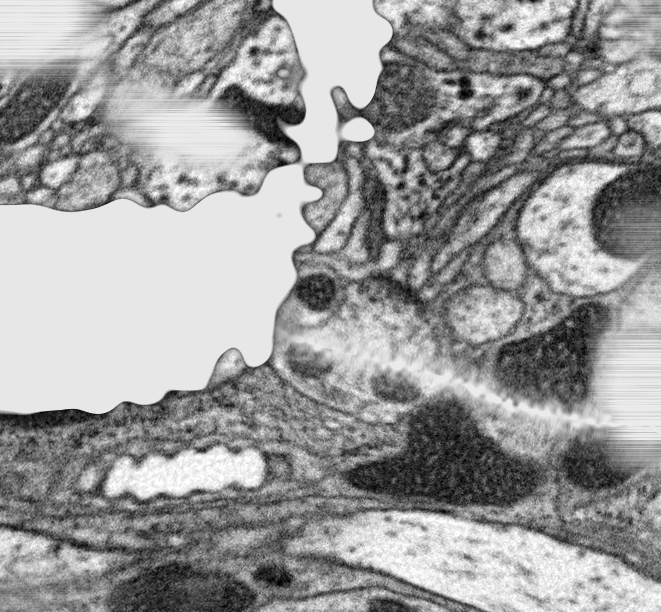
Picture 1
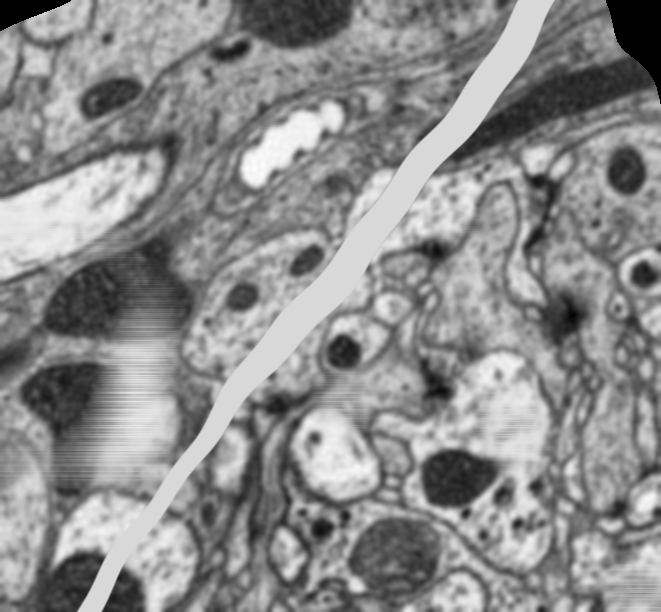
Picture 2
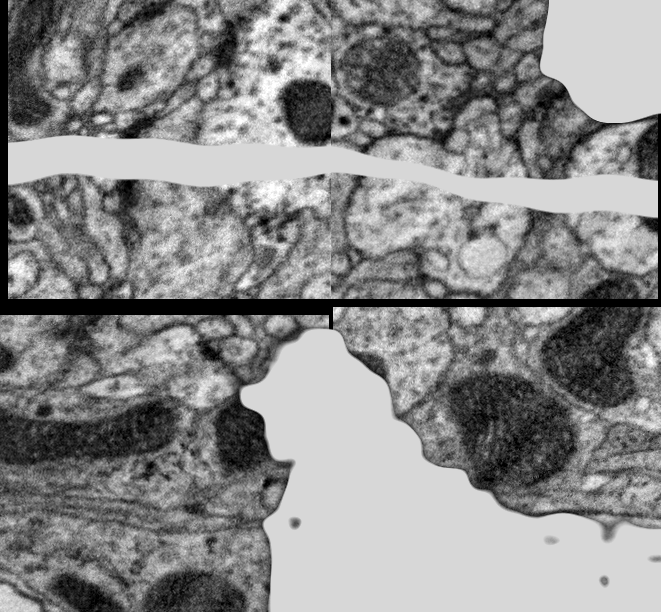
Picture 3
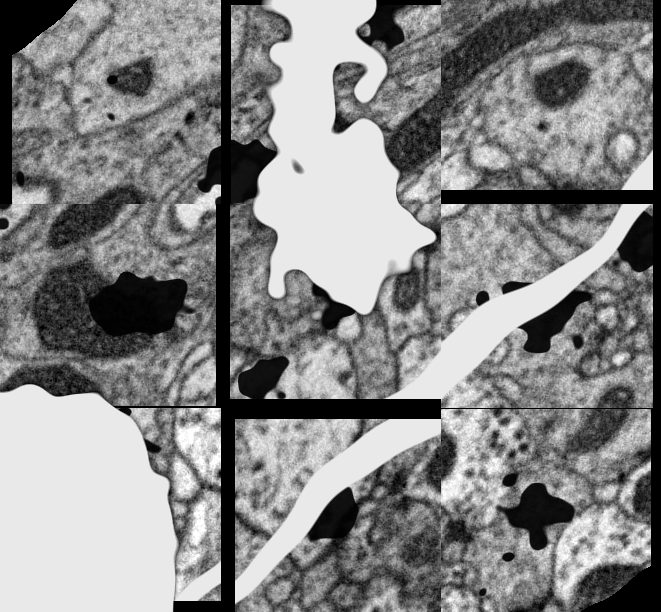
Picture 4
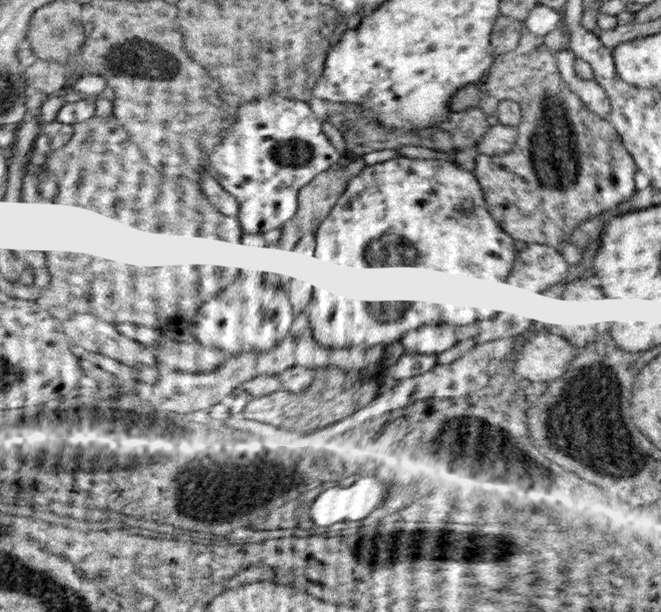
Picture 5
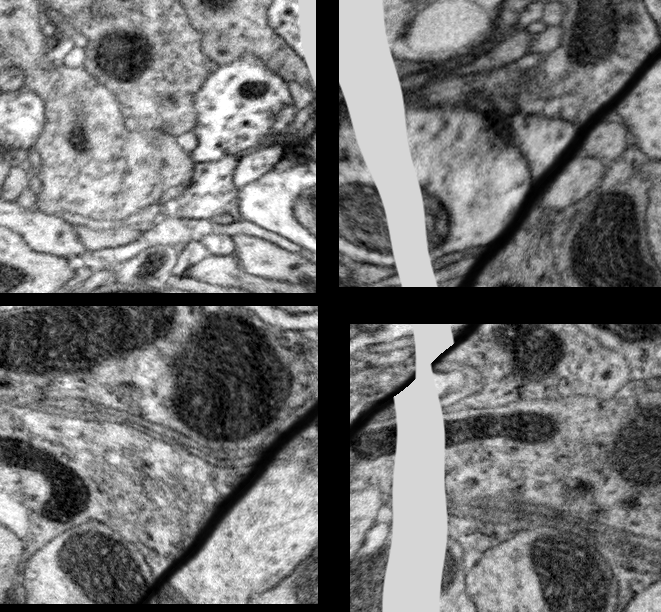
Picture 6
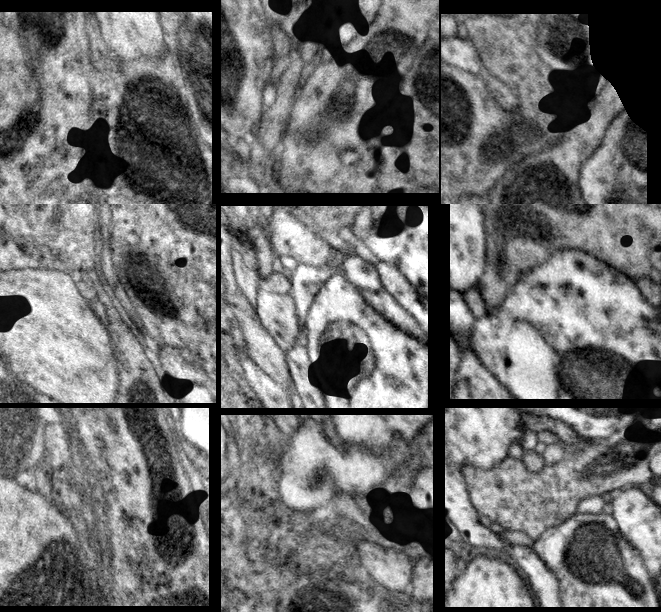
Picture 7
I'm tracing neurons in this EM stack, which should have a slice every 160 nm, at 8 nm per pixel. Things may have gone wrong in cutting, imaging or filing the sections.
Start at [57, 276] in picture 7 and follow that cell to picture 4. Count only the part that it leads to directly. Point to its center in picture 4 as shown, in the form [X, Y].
[179, 15]

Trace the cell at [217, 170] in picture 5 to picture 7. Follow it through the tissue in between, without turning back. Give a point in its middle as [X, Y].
[423, 241]

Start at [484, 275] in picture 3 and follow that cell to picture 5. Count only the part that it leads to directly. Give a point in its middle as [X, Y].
[403, 219]

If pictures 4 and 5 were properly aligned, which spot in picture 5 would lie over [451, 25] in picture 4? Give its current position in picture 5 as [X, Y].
[27, 489]

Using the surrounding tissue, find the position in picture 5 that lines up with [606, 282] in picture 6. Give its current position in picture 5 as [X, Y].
[607, 455]

